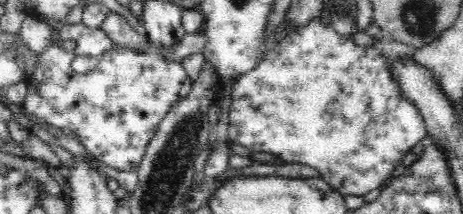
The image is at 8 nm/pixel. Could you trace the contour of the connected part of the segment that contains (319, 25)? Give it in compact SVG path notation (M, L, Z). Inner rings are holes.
M321 16L313 17L307 25L300 27L297 31L291 32L282 40L273 45L272 49L265 55L263 61L256 65L255 69L243 73L241 77L235 79L232 86L231 98L233 105L229 115L229 143L241 144L251 149L251 151L267 151L275 153L277 158L283 159L283 163L307 165L320 173L322 179L329 186L346 195L364 195L380 187L381 183L388 178L392 178L395 167L402 163L405 153L422 142L427 134L424 118L419 109L411 101L408 101L403 92L399 91L399 82L391 75L391 69L387 68L389 59L375 50L373 46L361 46L355 44L352 35L341 35L331 23L323 21Z

